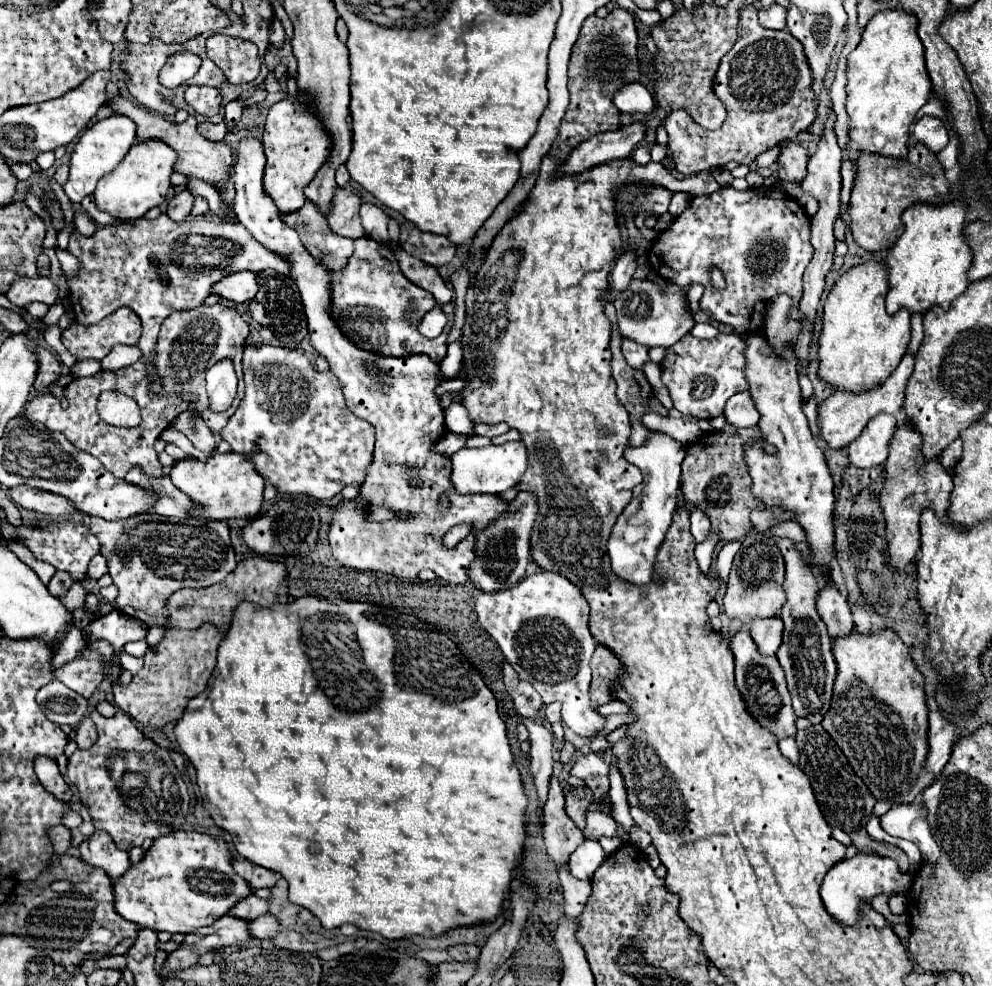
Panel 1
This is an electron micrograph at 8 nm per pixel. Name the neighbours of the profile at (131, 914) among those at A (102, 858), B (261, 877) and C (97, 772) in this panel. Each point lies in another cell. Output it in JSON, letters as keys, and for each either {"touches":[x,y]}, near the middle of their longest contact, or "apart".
{"A":{"touches":[123,874]},"B":{"touches":[241,876]},"C":{"touches":[167,834]}}

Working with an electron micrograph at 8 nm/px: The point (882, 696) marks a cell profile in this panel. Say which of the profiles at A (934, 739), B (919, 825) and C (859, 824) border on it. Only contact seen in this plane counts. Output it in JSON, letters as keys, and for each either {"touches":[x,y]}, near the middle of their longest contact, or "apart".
{"A":{"touches":[927,747]},"B":{"touches":[905,802]},"C":{"touches":[848,761]}}

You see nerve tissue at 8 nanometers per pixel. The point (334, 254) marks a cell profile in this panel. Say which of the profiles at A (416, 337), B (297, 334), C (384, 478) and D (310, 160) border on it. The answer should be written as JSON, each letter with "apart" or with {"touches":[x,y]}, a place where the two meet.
{"A":{"touches":[347,261]},"B":"apart","C":{"touches":[303,244]},"D":{"touches":[294,210]}}

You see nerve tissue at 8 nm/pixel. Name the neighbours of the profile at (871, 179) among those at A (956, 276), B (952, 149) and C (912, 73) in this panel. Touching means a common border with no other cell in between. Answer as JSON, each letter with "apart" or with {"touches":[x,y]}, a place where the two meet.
{"A":{"touches":[910,206]},"B":{"touches":[940,162]},"C":{"touches":[883,154]}}

